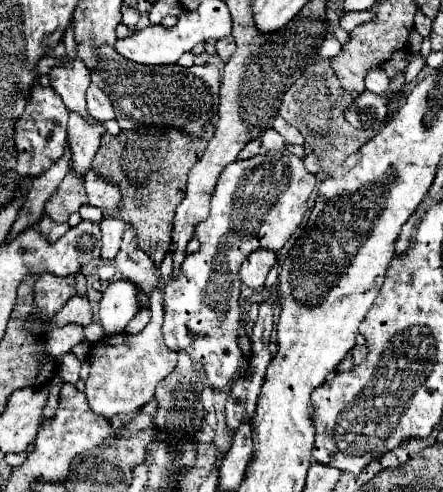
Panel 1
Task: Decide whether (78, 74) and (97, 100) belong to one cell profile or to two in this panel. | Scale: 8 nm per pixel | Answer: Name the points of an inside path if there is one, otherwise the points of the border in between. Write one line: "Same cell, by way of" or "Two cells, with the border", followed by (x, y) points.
Two cells, with the border (91, 83), (90, 87), (87, 89), (86, 92), (86, 100), (88, 114), (94, 119), (94, 122)

